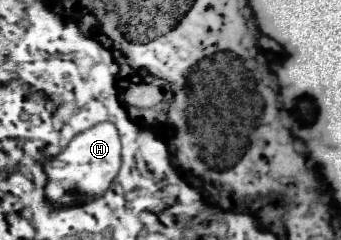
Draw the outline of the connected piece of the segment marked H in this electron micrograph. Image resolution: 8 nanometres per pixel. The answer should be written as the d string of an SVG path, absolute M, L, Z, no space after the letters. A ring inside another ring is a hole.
M99 123L79 133L59 155L47 161L45 171L48 180L45 195L49 201L57 205L73 205L81 201L81 197L103 195L109 189L111 181L117 177L119 169L121 169L119 131L113 123ZM73 187L81 187L81 189L75 189L73 193Z

